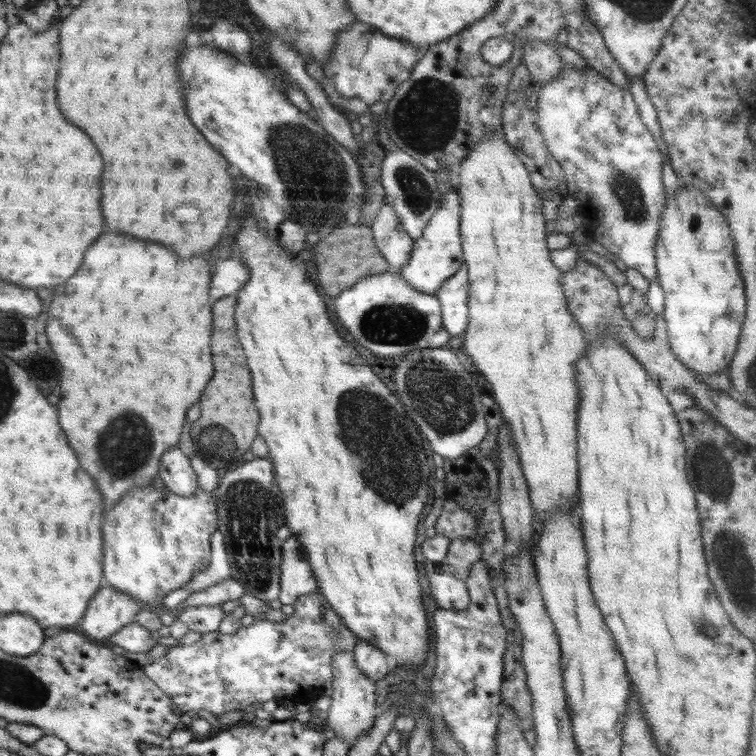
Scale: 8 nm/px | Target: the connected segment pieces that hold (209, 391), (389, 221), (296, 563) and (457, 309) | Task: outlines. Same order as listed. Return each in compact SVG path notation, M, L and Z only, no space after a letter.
M235 295L219 298L213 303L214 332L212 332L212 360L214 360L214 378L208 382L200 398L202 418L190 426L190 436L196 456L207 462L219 472L244 463L244 454L258 436L258 410L252 406L252 382L246 358L238 344L235 325Z
M384 204L371 229L376 246L388 264L388 271L398 273L410 259L414 239L403 229L396 213Z
M289 537L283 541L281 548L281 579L279 582L278 600L282 605L292 605L299 596L317 590L318 585L314 578L310 563L308 562L304 547L300 542L296 542L296 537Z
M463 265L452 276L449 276L435 292L441 304L441 319L450 336L458 336L467 329L469 310L469 282L467 269Z

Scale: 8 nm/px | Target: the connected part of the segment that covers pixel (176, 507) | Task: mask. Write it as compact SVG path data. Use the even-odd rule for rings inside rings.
M152 484L130 488L118 504L108 509L104 518L104 584L125 592L144 605L164 608L163 597L186 586L196 573L208 568L212 533L218 530L218 521L216 495L204 492L200 487L188 496L174 494L166 486L164 489L156 489Z

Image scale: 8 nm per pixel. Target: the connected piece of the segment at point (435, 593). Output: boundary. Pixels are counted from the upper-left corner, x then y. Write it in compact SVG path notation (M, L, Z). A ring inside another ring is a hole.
M452 572L450 574L434 573L429 579L431 593L439 609L455 613L467 610L469 606L469 590L465 581Z

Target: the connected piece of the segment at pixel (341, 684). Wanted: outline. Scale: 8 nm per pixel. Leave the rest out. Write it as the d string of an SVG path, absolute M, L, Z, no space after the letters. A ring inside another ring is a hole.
M338 652L331 658L332 663L332 696L328 711L328 722L336 738L346 740L348 748L356 744L356 740L374 724L375 718L379 716L378 704L376 702L375 682L368 676L360 674L356 668L353 652Z

